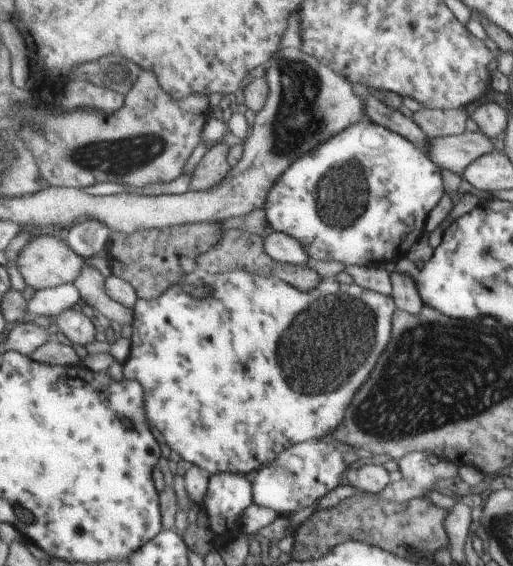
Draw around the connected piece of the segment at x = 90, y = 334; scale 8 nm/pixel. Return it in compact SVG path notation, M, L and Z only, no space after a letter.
M66 310L55 320L58 328L69 338L70 342L85 346L85 344L93 344L97 339L91 320L85 317L81 311Z

